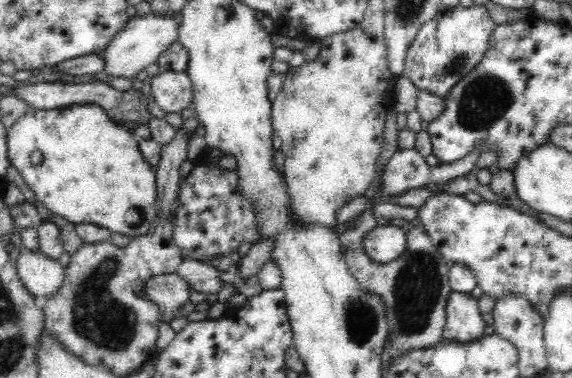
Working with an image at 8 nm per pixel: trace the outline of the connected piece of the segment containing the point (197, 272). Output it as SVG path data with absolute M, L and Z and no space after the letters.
M193 259L182 260L177 274L187 281L192 292L217 294L224 285L217 269Z

